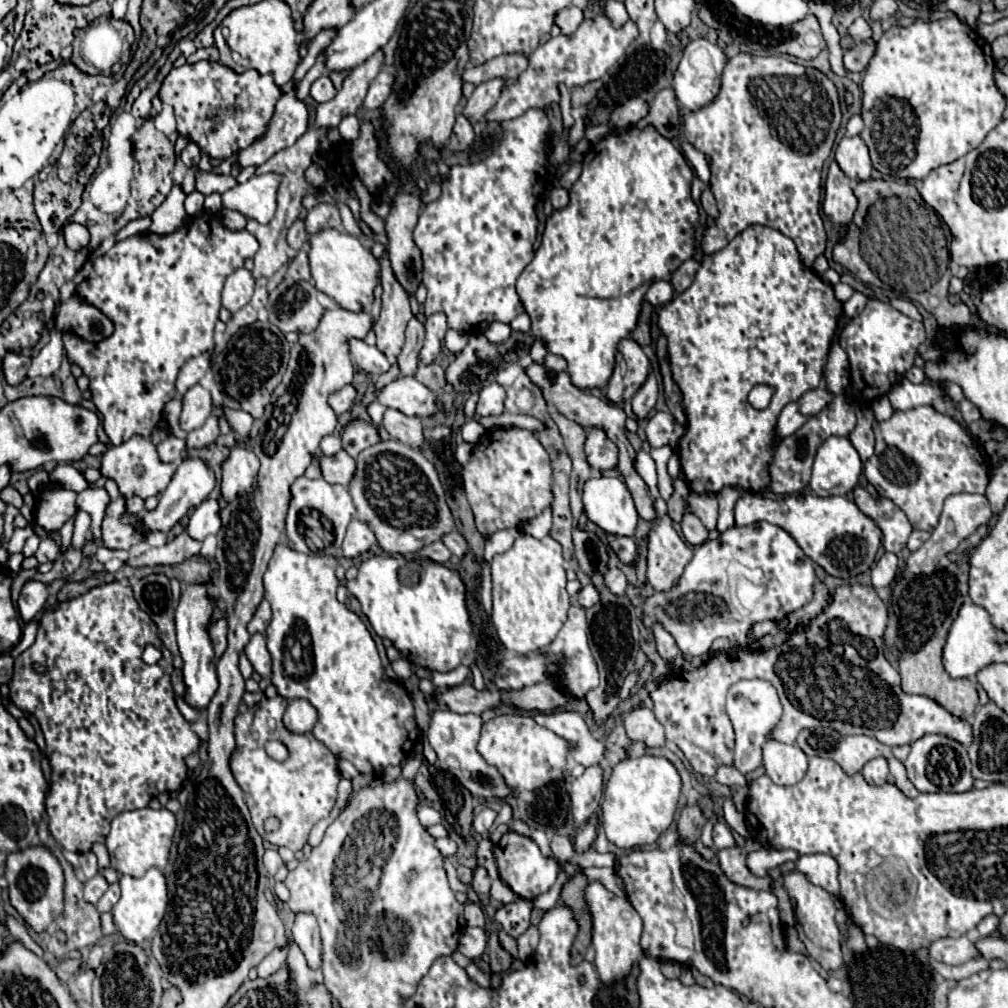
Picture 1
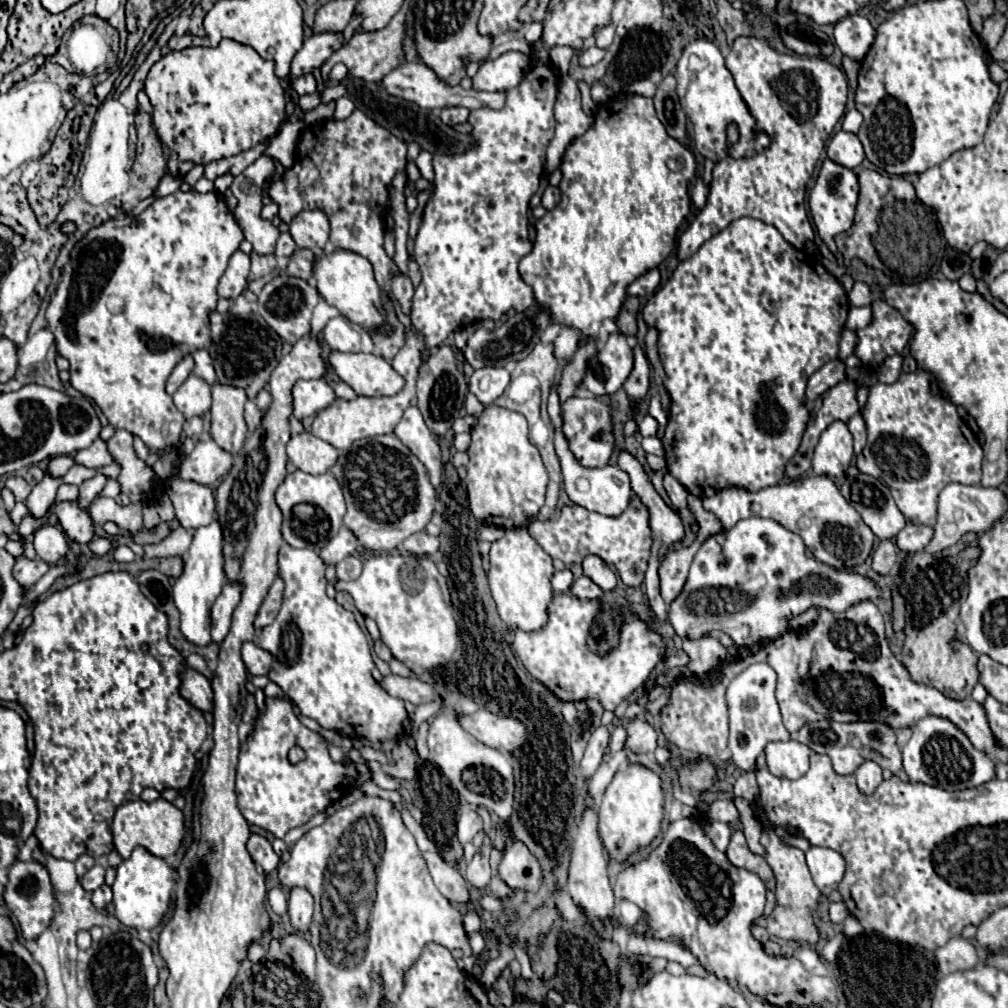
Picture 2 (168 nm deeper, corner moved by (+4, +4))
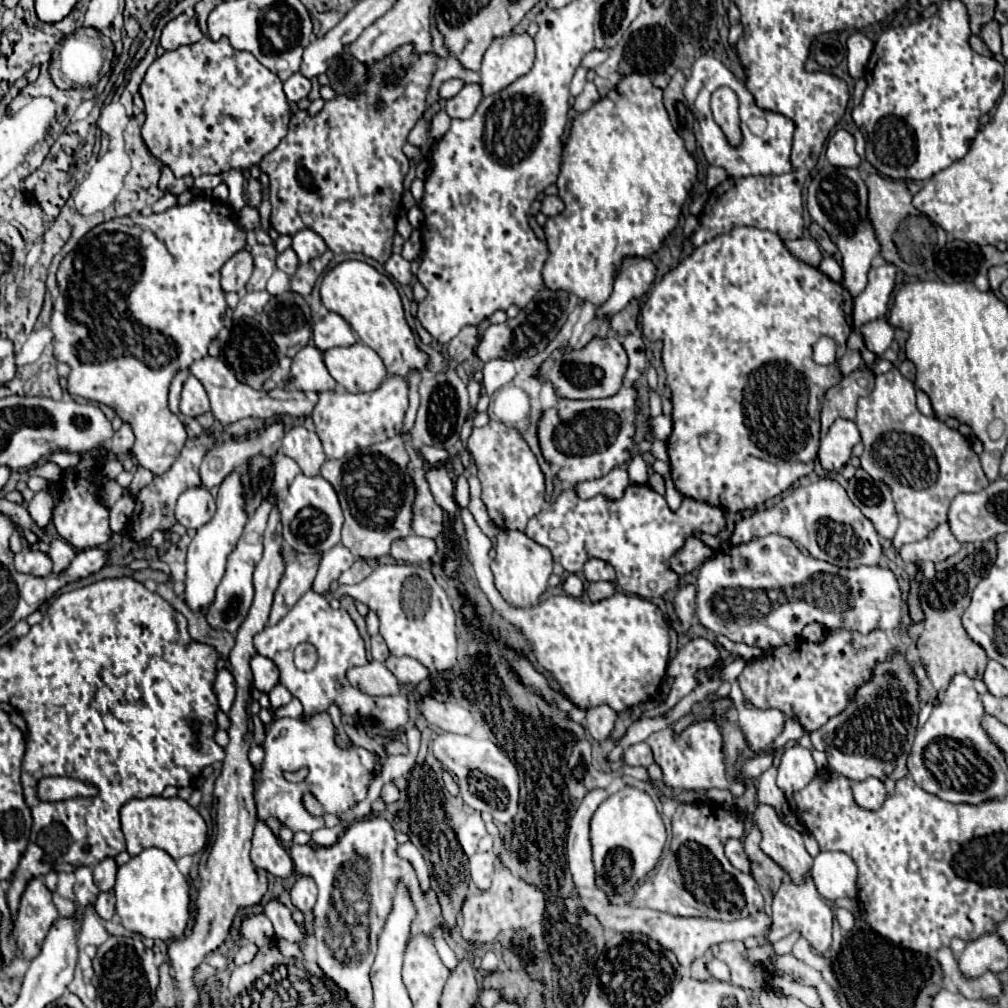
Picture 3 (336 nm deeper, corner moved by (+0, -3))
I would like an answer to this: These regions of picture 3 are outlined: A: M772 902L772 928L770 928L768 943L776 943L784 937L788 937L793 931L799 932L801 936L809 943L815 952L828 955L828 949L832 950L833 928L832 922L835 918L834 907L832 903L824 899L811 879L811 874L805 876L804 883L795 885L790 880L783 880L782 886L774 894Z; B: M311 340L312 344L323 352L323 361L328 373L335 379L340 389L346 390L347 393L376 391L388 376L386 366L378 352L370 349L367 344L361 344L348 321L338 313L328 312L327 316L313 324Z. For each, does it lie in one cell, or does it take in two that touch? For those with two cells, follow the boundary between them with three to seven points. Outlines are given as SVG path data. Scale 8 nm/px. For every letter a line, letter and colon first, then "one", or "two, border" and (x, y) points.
A: one
B: two, border (359, 342), (350, 346), (333, 346), (323, 352)

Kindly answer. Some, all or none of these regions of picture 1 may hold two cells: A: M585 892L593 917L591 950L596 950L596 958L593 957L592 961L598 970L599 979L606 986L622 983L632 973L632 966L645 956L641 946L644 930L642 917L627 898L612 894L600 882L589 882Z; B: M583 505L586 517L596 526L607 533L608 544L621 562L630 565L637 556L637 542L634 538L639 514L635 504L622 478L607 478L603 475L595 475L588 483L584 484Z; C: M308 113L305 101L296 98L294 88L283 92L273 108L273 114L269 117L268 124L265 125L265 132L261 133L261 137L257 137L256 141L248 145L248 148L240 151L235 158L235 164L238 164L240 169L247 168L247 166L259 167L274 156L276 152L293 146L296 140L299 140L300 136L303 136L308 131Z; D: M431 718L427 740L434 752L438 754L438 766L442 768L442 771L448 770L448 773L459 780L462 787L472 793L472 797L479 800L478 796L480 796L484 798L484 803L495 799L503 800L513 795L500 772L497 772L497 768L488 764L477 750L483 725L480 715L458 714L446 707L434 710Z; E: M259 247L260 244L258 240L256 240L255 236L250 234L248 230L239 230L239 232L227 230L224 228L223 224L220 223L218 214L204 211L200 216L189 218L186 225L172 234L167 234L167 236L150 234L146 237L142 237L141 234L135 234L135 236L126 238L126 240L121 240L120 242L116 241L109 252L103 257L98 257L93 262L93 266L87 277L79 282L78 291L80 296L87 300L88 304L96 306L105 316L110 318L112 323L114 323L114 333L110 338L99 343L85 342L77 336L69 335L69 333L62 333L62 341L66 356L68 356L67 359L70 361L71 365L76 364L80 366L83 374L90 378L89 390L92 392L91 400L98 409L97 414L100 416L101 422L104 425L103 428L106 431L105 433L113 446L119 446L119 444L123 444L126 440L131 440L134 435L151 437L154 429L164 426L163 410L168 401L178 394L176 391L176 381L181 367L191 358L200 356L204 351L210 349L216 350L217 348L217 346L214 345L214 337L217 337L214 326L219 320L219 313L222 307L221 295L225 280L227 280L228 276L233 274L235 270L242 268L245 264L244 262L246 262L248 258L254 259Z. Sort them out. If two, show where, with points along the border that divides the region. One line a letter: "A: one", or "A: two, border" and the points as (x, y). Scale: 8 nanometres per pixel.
A: one
B: two, border (607, 535), (620, 537), (633, 537)
C: one
D: one
E: one

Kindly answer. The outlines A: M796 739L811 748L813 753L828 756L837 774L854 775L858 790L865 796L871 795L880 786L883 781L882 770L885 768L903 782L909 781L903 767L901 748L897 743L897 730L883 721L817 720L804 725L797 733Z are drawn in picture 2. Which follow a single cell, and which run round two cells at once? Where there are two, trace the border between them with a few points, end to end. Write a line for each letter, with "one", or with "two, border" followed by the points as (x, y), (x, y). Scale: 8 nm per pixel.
A: two, border (883, 768), (872, 759), (866, 759), (853, 774)

